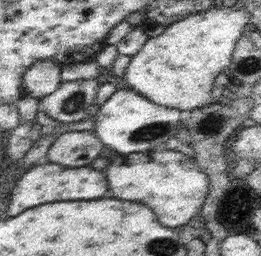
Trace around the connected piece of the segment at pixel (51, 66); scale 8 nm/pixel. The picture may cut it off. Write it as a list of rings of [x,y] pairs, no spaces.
[[[40,60],[30,66],[23,75],[23,86],[27,95],[42,99],[55,92],[62,83],[62,64],[54,60]]]

